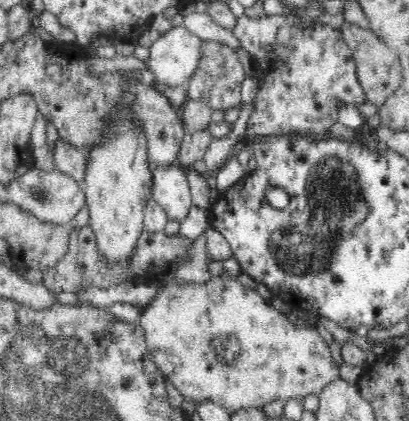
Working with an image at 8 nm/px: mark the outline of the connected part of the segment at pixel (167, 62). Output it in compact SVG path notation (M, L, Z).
M183 24L166 30L149 46L149 69L162 84L186 85L199 64L202 46Z

